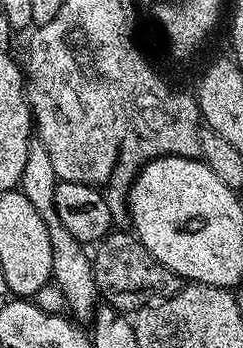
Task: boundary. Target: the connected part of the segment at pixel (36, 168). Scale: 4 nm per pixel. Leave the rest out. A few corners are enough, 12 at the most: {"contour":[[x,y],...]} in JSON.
{"contour":[[30,142],[19,189],[51,239],[52,280],[70,316],[99,303],[92,258],[55,210],[58,182],[43,145]]}

